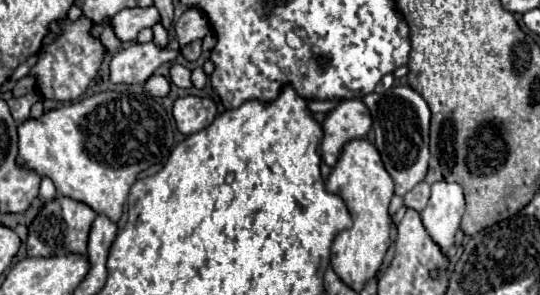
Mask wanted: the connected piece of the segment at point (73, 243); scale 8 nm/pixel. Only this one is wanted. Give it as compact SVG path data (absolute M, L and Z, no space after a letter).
M57 195L55 199L47 201L43 209L39 211L39 215L31 221L29 237L27 237L27 253L31 257L53 257L53 255L61 255L67 251L85 253L89 229L95 217L97 213L89 205L79 203L65 195Z

